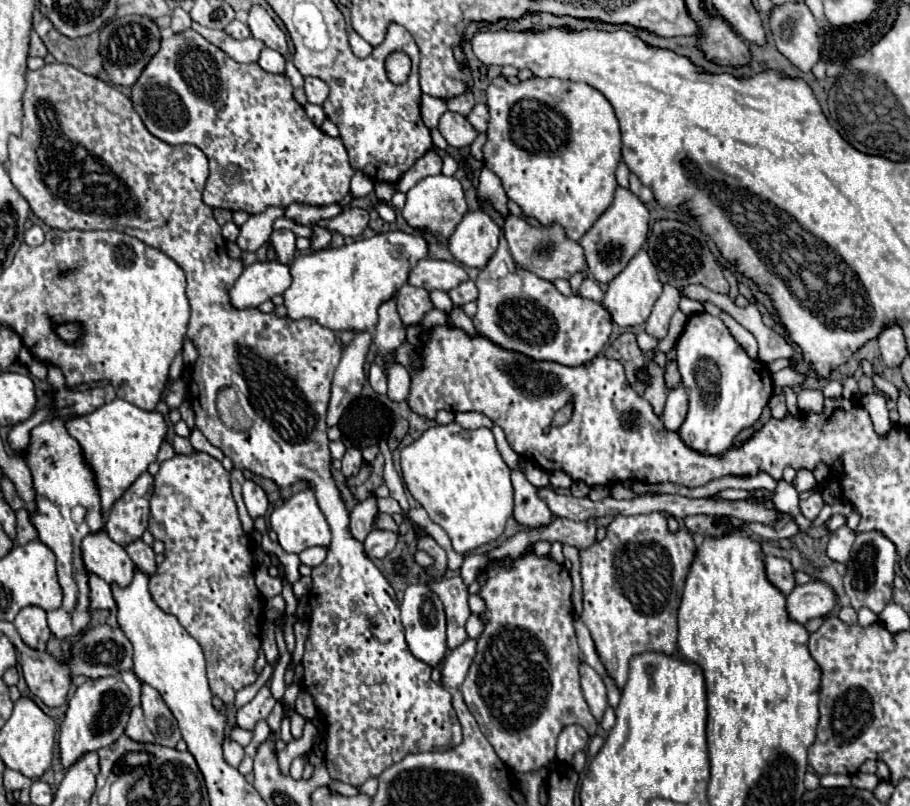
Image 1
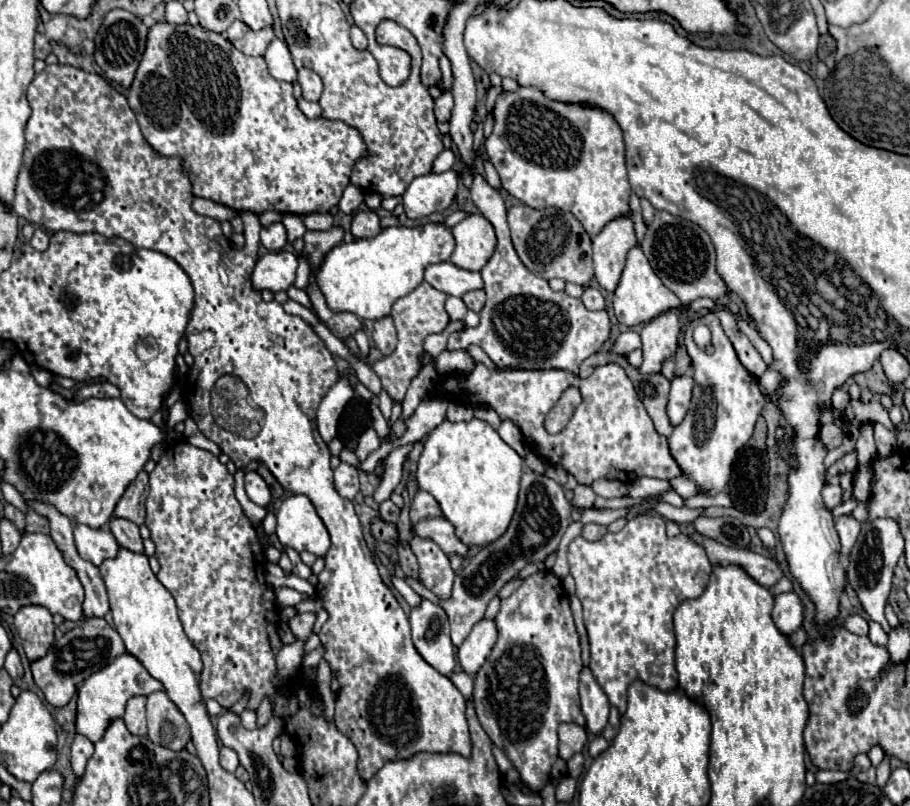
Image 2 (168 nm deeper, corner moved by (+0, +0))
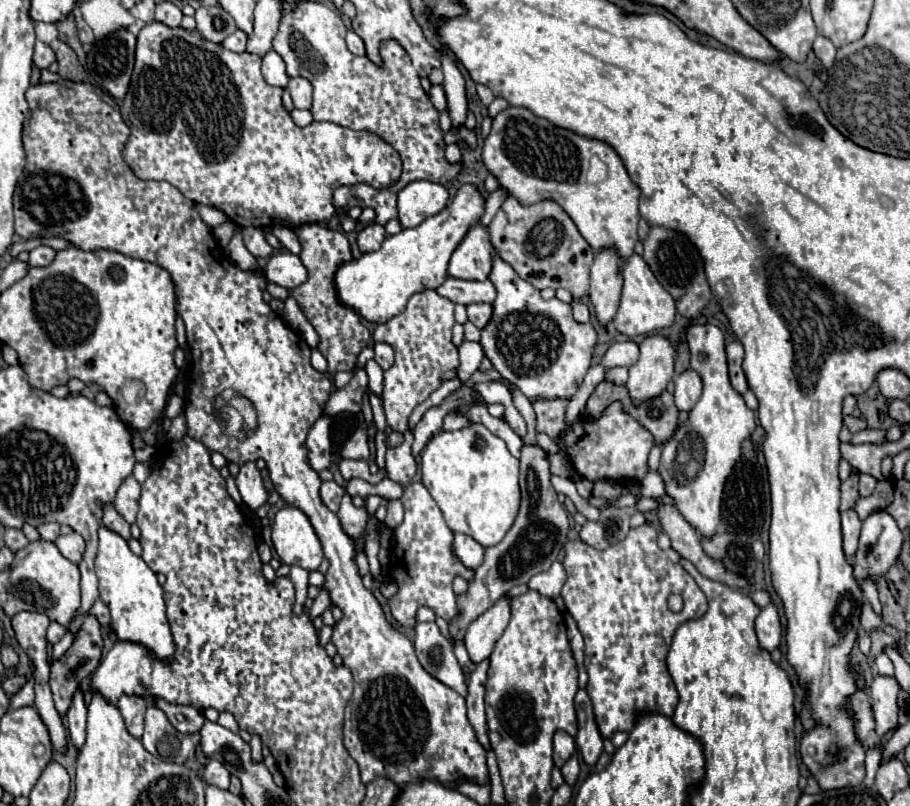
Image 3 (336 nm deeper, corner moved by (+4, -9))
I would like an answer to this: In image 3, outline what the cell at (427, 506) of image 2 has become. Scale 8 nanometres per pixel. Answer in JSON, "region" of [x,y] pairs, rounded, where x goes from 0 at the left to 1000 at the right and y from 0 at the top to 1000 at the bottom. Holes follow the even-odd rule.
{"region":[[[452,599],[443,609],[440,618],[444,629],[443,649],[434,656],[434,679],[430,689],[430,711],[438,726],[438,733],[427,743],[432,766],[445,775],[456,775],[458,753],[467,751],[478,758],[478,763],[496,770],[500,766],[500,736],[498,736],[498,716],[507,713],[509,718],[518,718],[518,706],[509,703],[507,696],[496,686],[498,659],[491,654],[487,636],[471,614],[471,609],[463,599]]]}

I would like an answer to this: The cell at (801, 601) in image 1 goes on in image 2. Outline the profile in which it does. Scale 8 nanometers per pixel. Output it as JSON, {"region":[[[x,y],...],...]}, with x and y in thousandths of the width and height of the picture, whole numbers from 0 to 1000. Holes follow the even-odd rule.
{"region":[[[863,734],[863,737],[852,739],[852,752],[849,752],[847,767],[863,789],[874,784],[882,772],[882,752],[880,752],[880,744],[876,742],[876,737]]]}

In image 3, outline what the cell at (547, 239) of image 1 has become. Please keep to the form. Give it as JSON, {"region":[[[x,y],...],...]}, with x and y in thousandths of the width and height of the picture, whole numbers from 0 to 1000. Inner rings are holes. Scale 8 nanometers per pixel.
{"region":[[[559,242],[553,249],[546,267],[542,269],[542,274],[537,279],[537,289],[540,289],[542,306],[548,309],[551,319],[566,334],[566,339],[573,346],[581,349],[586,356],[590,356],[590,359],[619,356],[619,359],[630,364],[630,371],[638,371],[641,366],[645,366],[645,361],[647,361],[647,331],[652,326],[652,309],[638,294],[632,277],[627,274],[627,269],[610,249],[592,249],[588,254],[575,257],[575,254],[570,254],[570,249],[566,249],[566,244]]]}

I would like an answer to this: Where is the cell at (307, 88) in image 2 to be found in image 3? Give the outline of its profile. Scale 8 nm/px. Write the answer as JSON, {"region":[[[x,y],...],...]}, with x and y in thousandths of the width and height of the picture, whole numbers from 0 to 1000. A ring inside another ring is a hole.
{"region":[[[322,96],[322,98],[318,98],[315,113],[320,115],[322,130],[324,130],[326,135],[340,135],[340,133],[342,133],[344,108],[342,108],[342,103],[340,103],[337,98],[333,98],[333,96]]]}

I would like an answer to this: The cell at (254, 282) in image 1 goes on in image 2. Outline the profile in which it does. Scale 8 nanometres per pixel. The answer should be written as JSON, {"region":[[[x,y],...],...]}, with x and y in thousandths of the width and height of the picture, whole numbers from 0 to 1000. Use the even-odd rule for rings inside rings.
{"region":[[[296,313],[285,320],[278,337],[278,355],[282,360],[315,360],[324,350],[324,337],[329,330],[329,320],[322,313]]]}

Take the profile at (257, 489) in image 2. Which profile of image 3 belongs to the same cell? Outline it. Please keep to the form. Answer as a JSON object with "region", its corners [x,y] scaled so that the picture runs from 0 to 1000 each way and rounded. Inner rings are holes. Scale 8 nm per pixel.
{"region":[[[269,574],[260,589],[260,607],[267,617],[267,624],[282,634],[291,622],[293,622],[293,609],[289,604],[289,597],[287,597],[287,589],[280,579],[280,574]]]}

